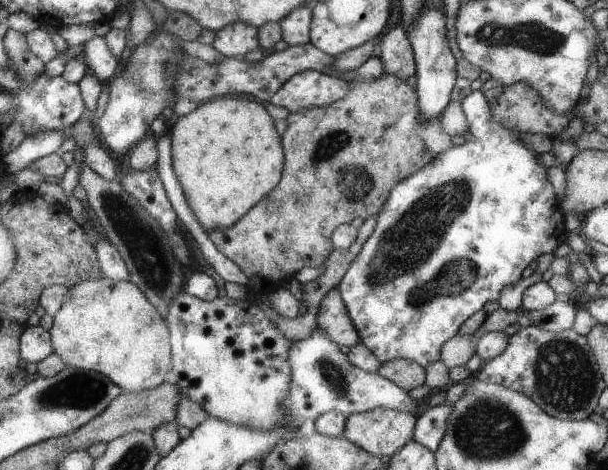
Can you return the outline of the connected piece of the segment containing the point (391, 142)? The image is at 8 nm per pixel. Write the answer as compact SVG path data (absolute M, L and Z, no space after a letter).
M383 72L381 77L378 77L372 82L347 82L350 91L348 95L337 100L333 104L329 104L325 108L307 108L301 112L293 112L287 115L285 121L287 125L283 133L281 133L281 145L284 145L285 163L283 171L280 175L280 181L265 197L261 198L252 208L245 212L235 224L229 228L212 230L207 232L211 243L216 247L219 253L222 253L227 259L230 259L237 267L246 275L248 279L261 279L263 283L277 283L283 282L283 279L290 279L299 271L301 267L319 267L322 266L323 261L331 253L333 245L331 245L331 231L341 225L341 223L350 223L355 217L361 217L366 220L374 213L380 211L381 207L385 205L386 198L393 187L401 180L412 175L417 170L428 164L429 161L437 157L438 154L444 152L446 149L452 148L453 143L449 133L442 130L440 120L442 113L432 117L430 120L420 120L420 111L418 110L418 99L416 97L416 90L411 88L405 80L401 80L393 74Z

